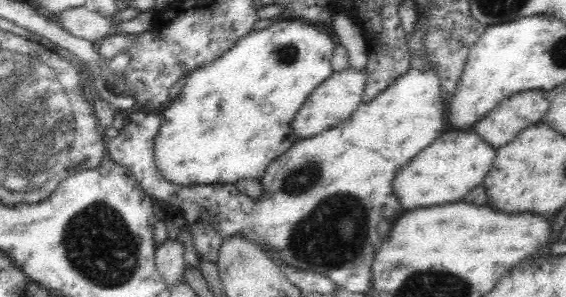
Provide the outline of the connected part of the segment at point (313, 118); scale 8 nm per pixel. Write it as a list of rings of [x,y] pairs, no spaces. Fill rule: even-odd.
[[[348,66],[344,71],[334,72],[325,79],[304,101],[304,105],[298,109],[292,121],[292,128],[296,139],[306,139],[327,129],[336,127],[341,121],[348,119],[358,105],[366,87],[366,72]]]

